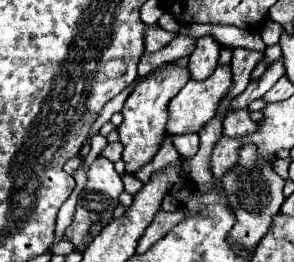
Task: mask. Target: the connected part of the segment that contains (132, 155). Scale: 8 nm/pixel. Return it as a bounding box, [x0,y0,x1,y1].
[118,61,190,173]

